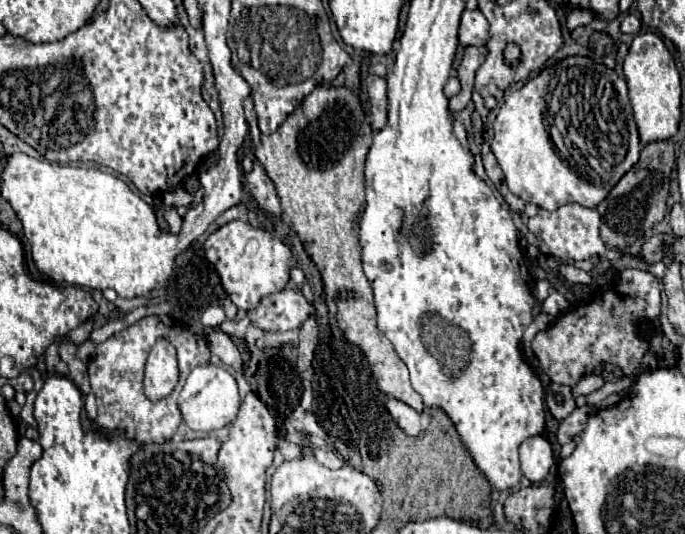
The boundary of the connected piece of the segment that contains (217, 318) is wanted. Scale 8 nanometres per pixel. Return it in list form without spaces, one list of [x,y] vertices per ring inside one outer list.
[[[208,306],[208,308],[202,312],[200,322],[202,322],[204,326],[208,326],[208,328],[220,326],[220,324],[224,322],[224,310],[222,310],[222,306]]]

